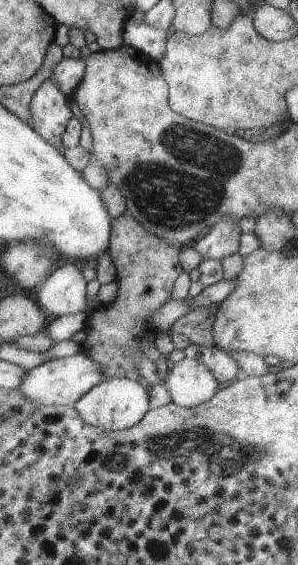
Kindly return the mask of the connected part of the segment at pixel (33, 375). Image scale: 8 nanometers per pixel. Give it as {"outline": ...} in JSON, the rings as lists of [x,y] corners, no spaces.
{"outline":[[[78,352],[69,357],[46,361],[29,371],[25,371],[17,389],[23,394],[23,398],[27,398],[31,402],[39,402],[39,404],[45,404],[45,406],[68,406],[74,404],[85,392],[91,390],[96,383],[102,380],[98,365],[87,358],[86,355]]]}

